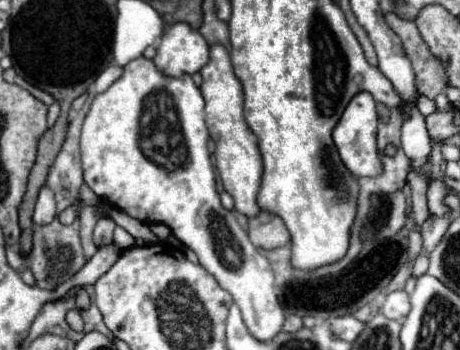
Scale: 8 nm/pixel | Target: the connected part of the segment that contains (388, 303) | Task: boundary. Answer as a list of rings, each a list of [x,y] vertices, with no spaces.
[[[402,289],[388,293],[388,297],[384,299],[384,303],[380,307],[380,313],[386,315],[388,319],[402,321],[410,313],[410,297],[408,297],[408,293],[402,291]]]

